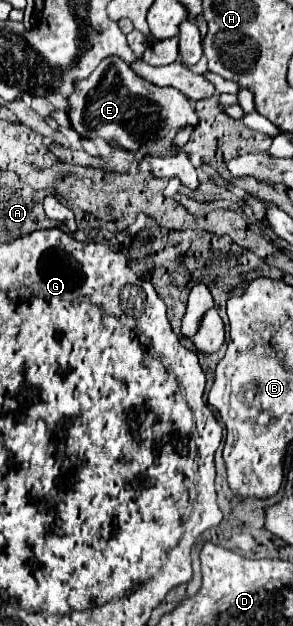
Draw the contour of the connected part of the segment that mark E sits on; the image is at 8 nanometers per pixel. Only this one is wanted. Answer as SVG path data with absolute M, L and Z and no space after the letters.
M108 56L88 80L80 82L76 92L68 96L72 128L84 138L104 138L116 142L126 150L138 150L150 136L166 138L174 136L178 128L186 124L198 124L196 112L182 92L174 88L158 88L148 80L142 80L128 62L118 56Z

